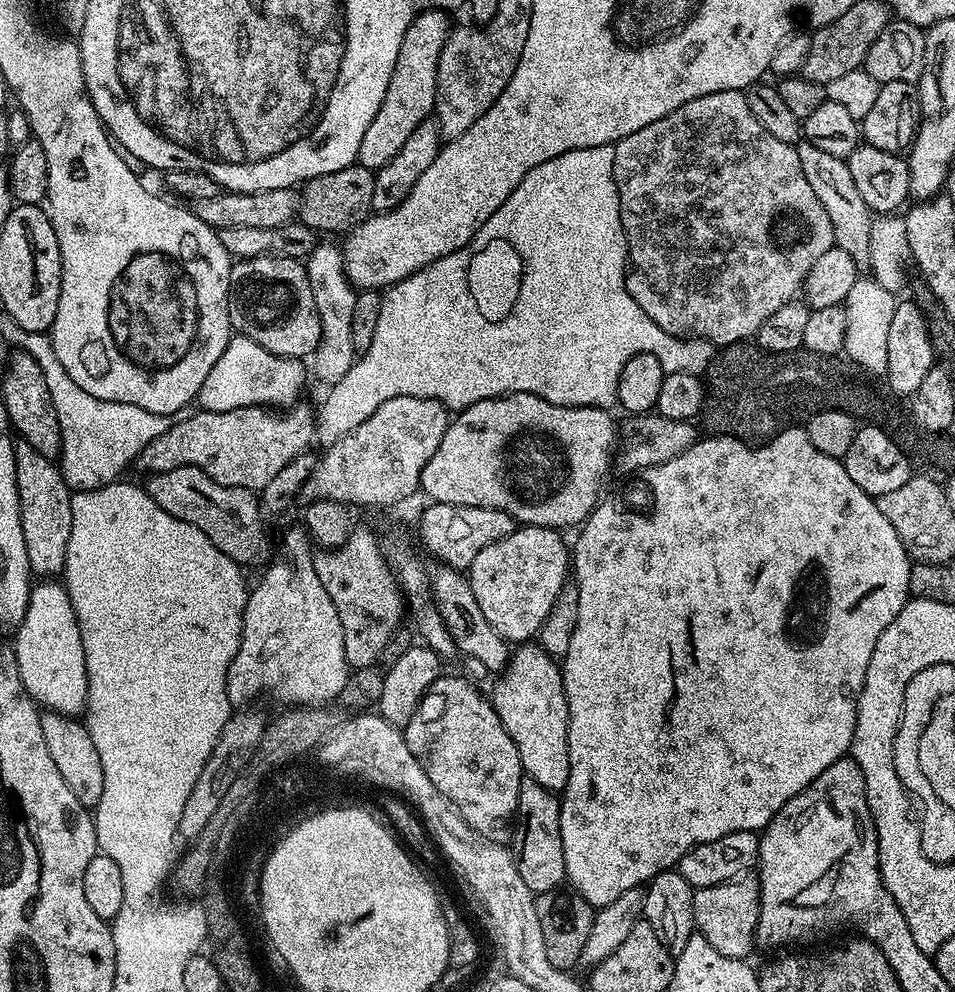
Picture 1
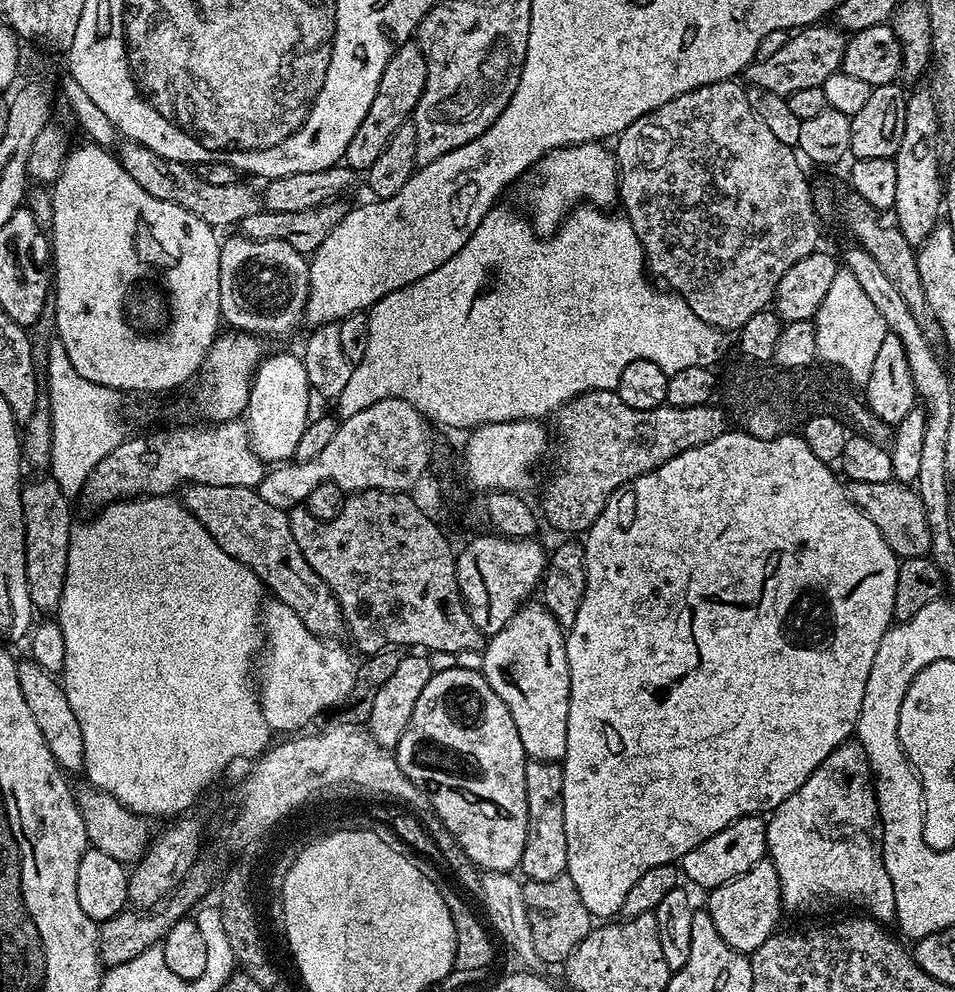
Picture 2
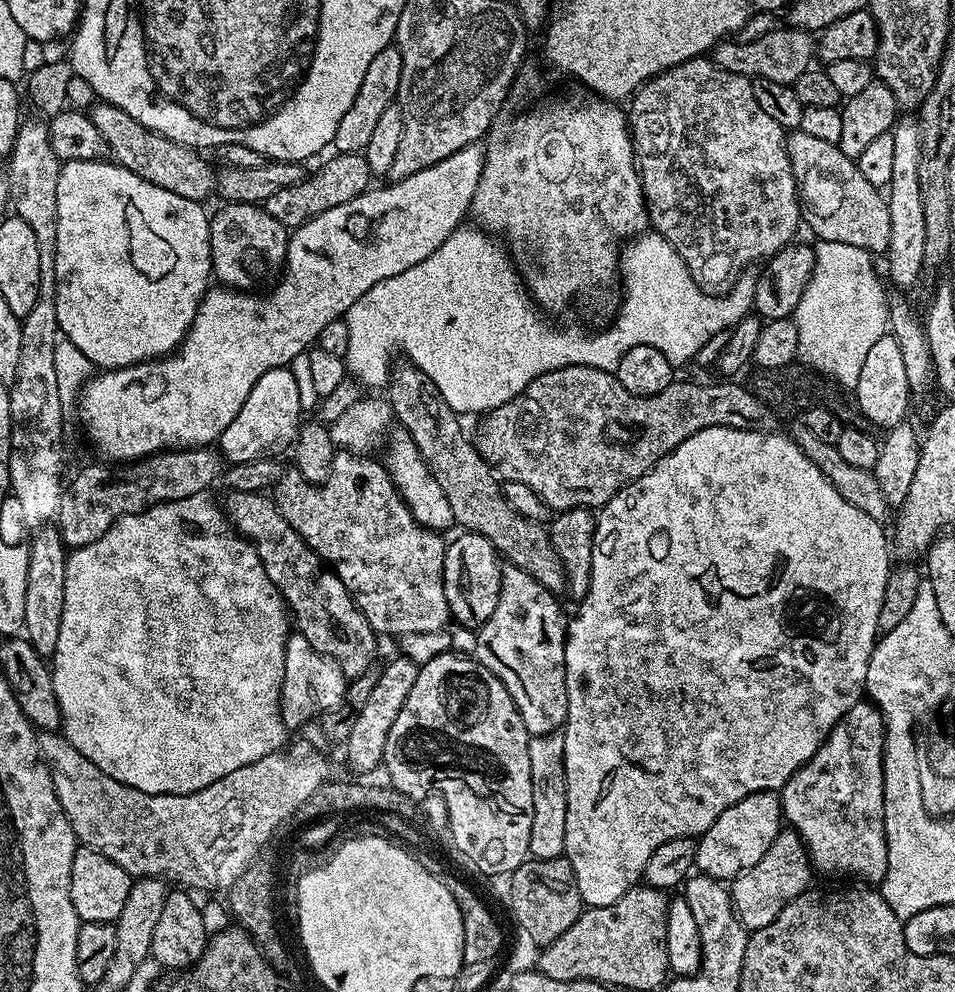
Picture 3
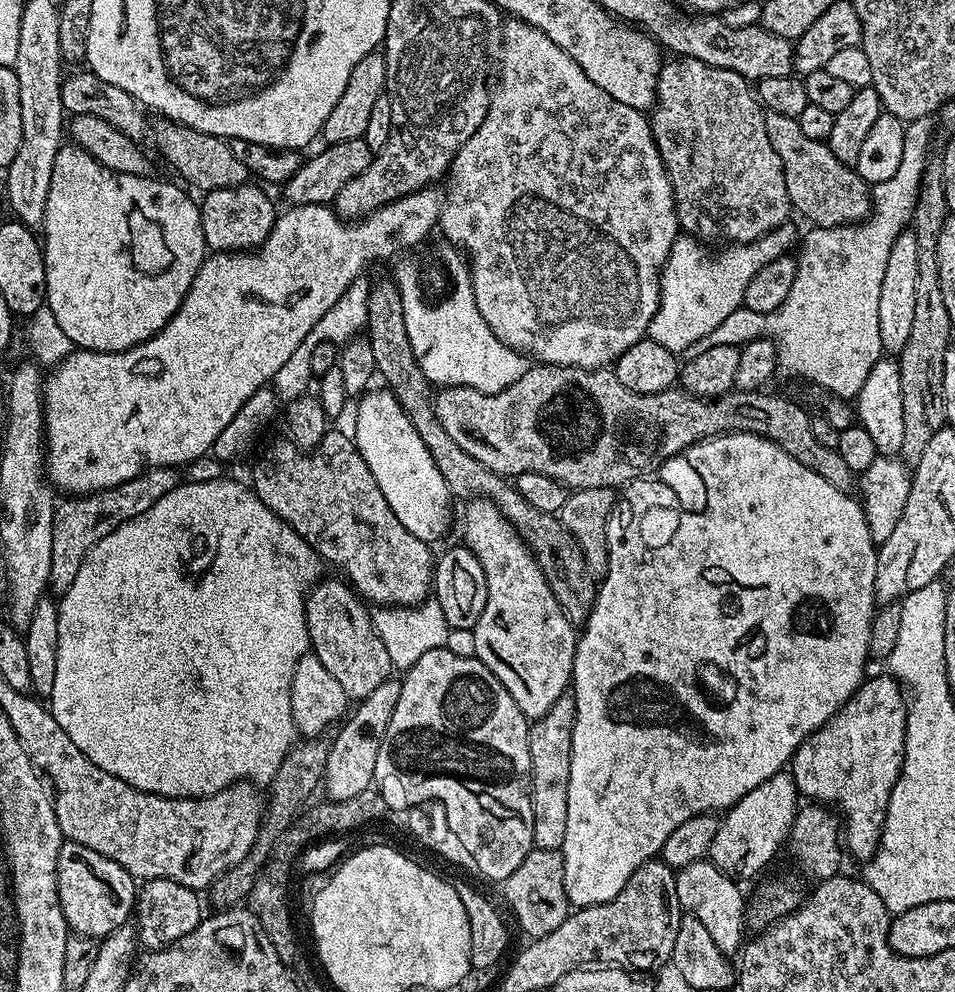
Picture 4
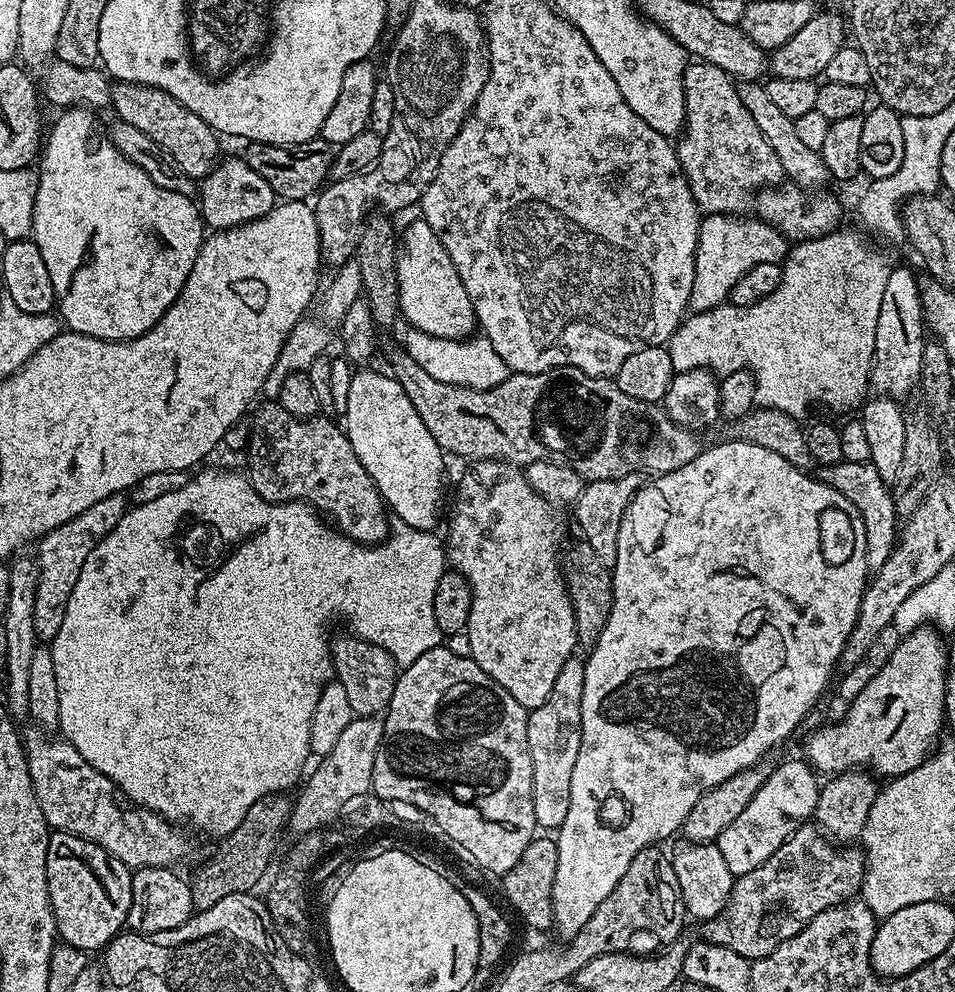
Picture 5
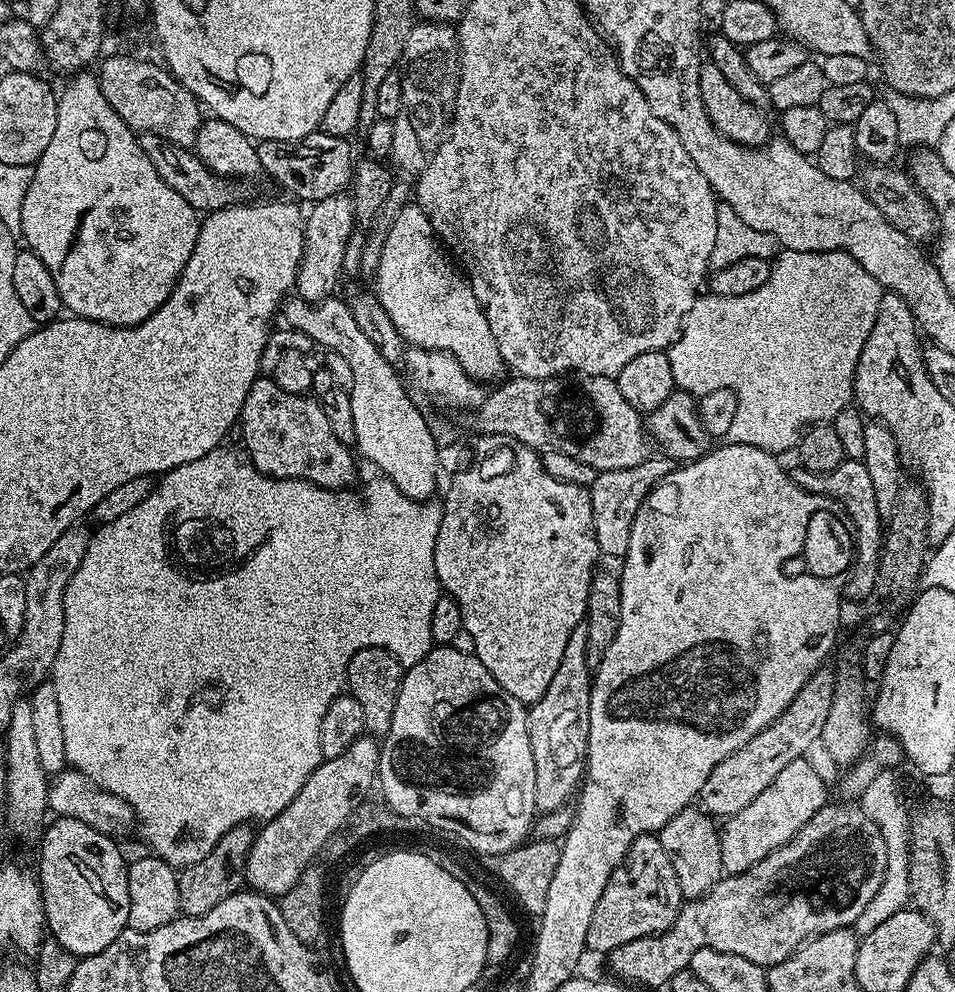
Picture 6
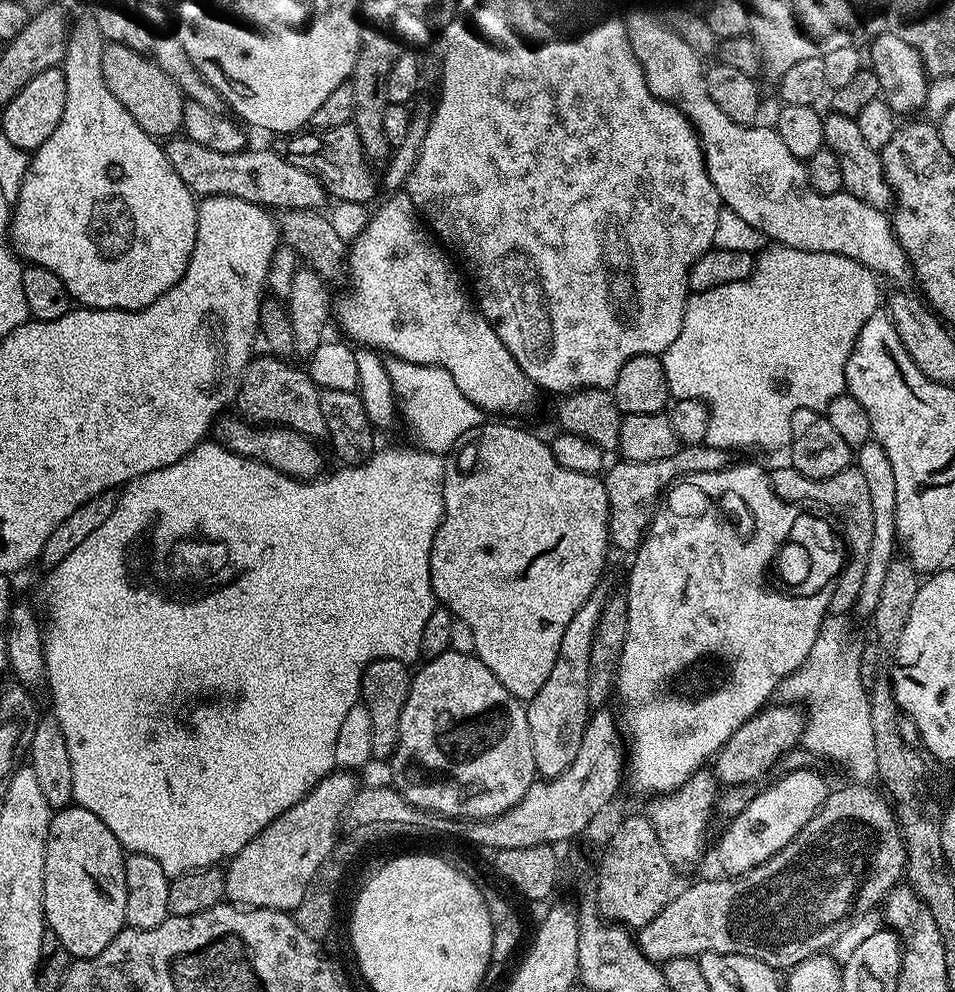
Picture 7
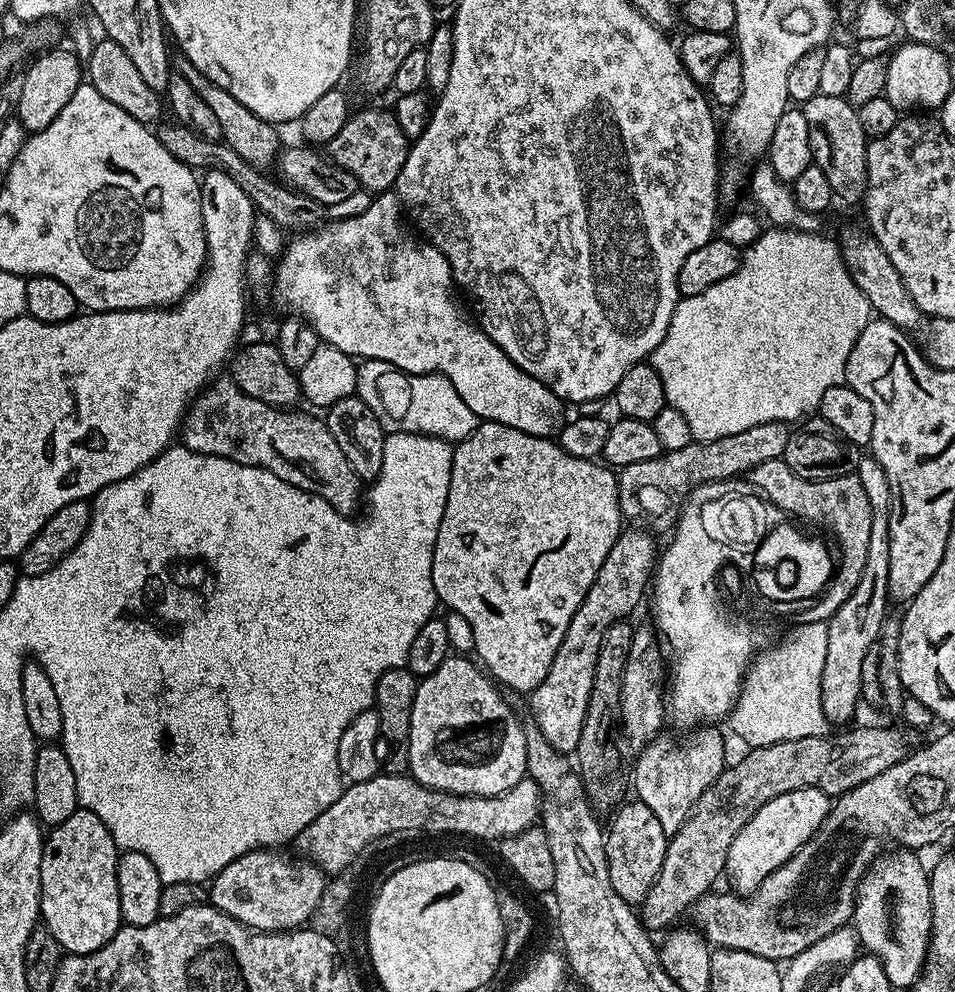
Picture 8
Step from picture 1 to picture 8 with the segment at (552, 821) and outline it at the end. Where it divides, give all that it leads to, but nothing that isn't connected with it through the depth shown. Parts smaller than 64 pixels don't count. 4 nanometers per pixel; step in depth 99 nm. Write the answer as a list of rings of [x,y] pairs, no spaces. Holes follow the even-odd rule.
[[[640,526],[628,527],[621,531],[614,546],[610,546],[610,554],[606,554],[606,562],[602,562],[602,570],[598,570],[594,578],[594,586],[590,586],[582,606],[578,606],[574,618],[570,618],[570,626],[566,626],[562,646],[558,646],[558,654],[554,654],[554,662],[550,662],[546,678],[542,678],[542,682],[530,694],[534,727],[561,754],[575,753],[582,738],[590,690],[594,686],[594,666],[598,666],[598,650],[602,650],[606,630],[610,630],[614,622],[631,617],[640,599],[643,596],[645,599],[654,575],[658,544],[656,548],[652,541],[653,533],[636,528]]]

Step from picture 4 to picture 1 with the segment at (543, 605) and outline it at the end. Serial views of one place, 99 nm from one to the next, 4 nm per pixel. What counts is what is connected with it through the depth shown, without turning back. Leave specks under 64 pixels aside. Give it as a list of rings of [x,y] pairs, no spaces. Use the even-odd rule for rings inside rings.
[[[524,642],[517,648],[520,649],[509,655],[504,671],[495,677],[496,685],[490,691],[492,706],[502,726],[506,726],[506,734],[510,734],[510,738],[514,738],[514,746],[518,746],[523,775],[538,782],[538,786],[560,794],[572,773],[564,674],[561,665],[544,653],[539,643]]]

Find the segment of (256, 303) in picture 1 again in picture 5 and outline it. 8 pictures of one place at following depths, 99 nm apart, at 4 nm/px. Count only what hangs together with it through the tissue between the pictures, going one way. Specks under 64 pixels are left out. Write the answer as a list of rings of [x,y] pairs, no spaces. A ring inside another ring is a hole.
[[[236,155],[229,160],[223,160],[221,159],[198,184],[200,215],[203,216],[205,225],[212,230],[233,228],[242,226],[246,222],[254,222],[278,203],[276,191],[272,189],[270,182],[266,182],[266,178],[258,178],[258,173],[250,170],[250,166],[243,158]]]

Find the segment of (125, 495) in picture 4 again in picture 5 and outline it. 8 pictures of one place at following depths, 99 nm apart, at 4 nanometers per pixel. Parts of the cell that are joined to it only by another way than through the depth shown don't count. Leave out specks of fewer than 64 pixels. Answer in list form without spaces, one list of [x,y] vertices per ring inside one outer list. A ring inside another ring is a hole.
[[[120,494],[102,498],[102,502],[94,502],[94,506],[82,510],[78,518],[70,518],[70,522],[40,537],[38,541],[41,552],[41,556],[38,556],[40,585],[36,591],[37,598],[34,606],[37,637],[54,638],[58,634],[64,617],[63,604],[70,602],[72,584],[78,578],[78,574],[82,574],[84,557],[90,554],[90,550],[94,550],[94,546],[98,546],[98,542],[106,538],[106,534],[110,534],[110,530],[114,530],[114,526],[118,526],[126,511],[126,500],[125,504],[124,500],[125,497]],[[55,596],[60,596],[57,601]]]

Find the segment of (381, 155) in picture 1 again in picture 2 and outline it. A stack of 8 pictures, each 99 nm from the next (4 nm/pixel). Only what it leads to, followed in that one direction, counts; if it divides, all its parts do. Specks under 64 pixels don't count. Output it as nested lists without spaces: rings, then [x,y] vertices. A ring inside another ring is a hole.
[[[404,42],[395,49],[386,66],[380,69],[380,80],[374,85],[372,101],[362,118],[362,126],[354,134],[350,146],[345,152],[345,163],[353,171],[367,170],[378,162],[378,154],[386,150],[390,138],[400,128],[405,127],[406,121],[416,108],[418,98],[426,86],[426,62],[424,51],[415,42]],[[409,43],[409,44],[408,44]]]

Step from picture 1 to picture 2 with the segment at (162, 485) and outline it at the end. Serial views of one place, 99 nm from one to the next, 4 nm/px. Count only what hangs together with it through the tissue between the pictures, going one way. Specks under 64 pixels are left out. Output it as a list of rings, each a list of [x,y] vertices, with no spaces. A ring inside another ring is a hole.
[[[189,484],[182,495],[184,507],[198,518],[198,522],[202,522],[202,526],[206,526],[210,538],[218,542],[230,558],[247,566],[275,599],[290,606],[290,610],[302,618],[306,630],[325,638],[345,635],[344,615],[336,601],[336,594],[313,570],[310,562],[306,562],[302,550],[298,550],[298,542],[294,542],[294,534],[290,534],[287,511],[275,509],[264,502],[256,488]]]

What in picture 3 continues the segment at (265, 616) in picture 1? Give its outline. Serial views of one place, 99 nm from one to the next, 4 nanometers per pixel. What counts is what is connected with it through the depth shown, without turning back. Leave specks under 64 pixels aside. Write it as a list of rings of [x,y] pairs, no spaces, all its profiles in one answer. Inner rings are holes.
[[[299,634],[287,637],[284,685],[280,691],[280,713],[285,729],[299,730],[318,714],[337,711],[345,703],[348,680],[328,656],[323,656],[306,638]]]

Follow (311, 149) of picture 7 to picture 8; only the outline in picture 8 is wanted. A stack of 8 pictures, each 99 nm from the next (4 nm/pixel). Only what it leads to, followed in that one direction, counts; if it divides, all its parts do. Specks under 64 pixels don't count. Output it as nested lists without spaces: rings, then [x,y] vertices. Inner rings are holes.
[[[368,108],[365,112],[353,111],[349,115],[346,126],[330,138],[326,146],[328,159],[341,164],[356,175],[357,185],[363,191],[379,194],[395,189],[398,174],[402,174],[402,166],[408,157],[410,139],[396,121],[392,110],[383,112],[380,108]]]

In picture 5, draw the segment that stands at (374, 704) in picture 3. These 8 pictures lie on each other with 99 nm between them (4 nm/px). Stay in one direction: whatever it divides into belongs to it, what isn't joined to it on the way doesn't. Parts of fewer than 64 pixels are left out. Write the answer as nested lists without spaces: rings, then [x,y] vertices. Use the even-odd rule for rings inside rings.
[[[356,716],[342,730],[338,743],[330,754],[319,757],[316,769],[307,773],[308,781],[295,797],[292,806],[292,816],[288,819],[288,828],[303,834],[310,830],[324,828],[331,824],[337,816],[341,815],[344,807],[351,800],[360,800],[369,795],[372,787],[372,771],[374,758],[378,754],[378,746],[382,742],[384,721],[380,716]]]

